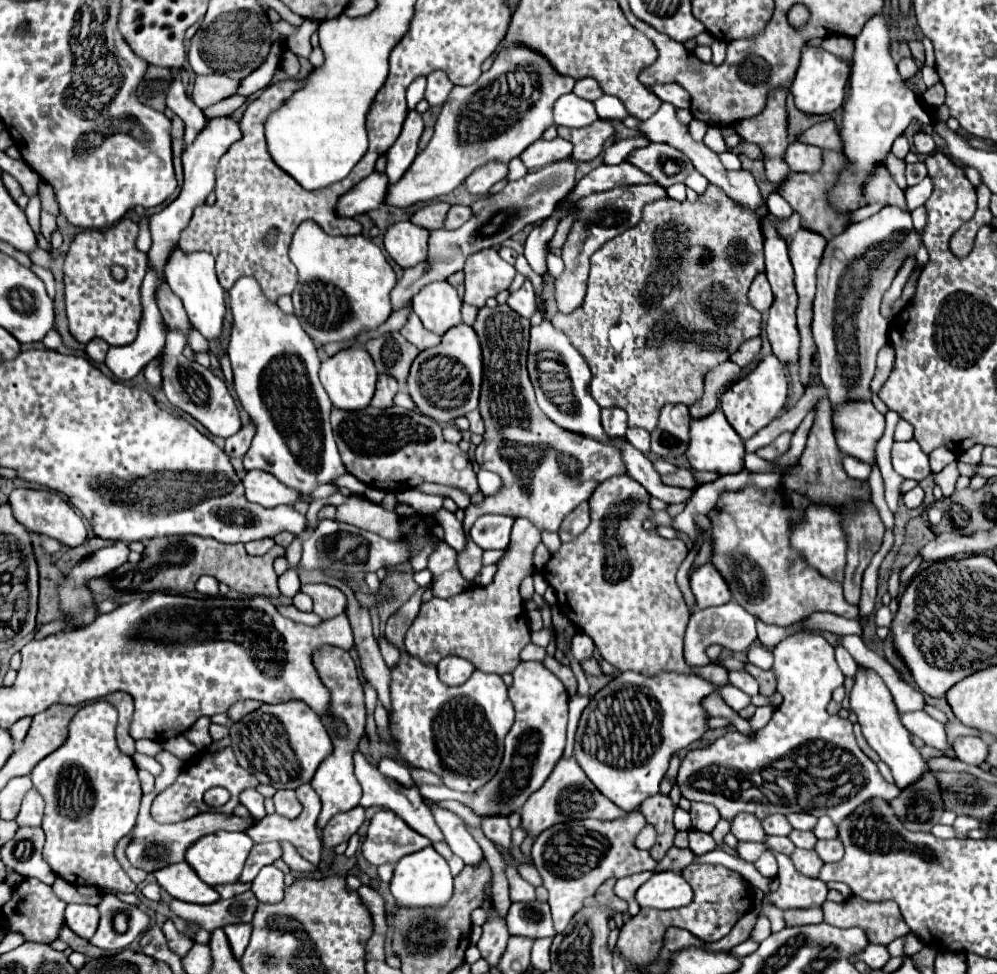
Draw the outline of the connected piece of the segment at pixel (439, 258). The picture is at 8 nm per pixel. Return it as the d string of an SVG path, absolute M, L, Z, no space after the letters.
M564 159L560 163L546 165L538 171L530 171L522 179L508 183L500 193L486 195L486 197L478 199L476 203L472 203L472 217L462 227L458 227L454 231L448 231L448 229L432 231L428 261L422 261L414 267L404 269L402 279L398 279L396 287L390 293L392 311L398 311L398 309L406 307L408 303L412 303L416 291L420 291L428 283L446 281L450 275L462 271L464 263L470 255L474 255L482 249L498 247L504 241L508 241L512 235L520 233L524 227L536 225L536 223L548 219L554 213L558 201L572 191L574 183L576 183L574 175L576 175L576 163L572 159Z

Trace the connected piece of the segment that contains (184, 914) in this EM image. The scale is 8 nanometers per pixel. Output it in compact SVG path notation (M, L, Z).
M252 891L236 895L232 899L220 899L210 905L192 905L186 901L172 899L170 911L186 923L196 923L206 931L226 927L230 923L250 923L256 913L258 901Z

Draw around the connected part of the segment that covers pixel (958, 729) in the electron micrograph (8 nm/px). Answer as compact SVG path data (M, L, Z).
M950 721L950 723L946 725L946 731L948 731L948 739L950 739L950 743L952 743L954 737L960 737L960 735L980 735L976 729L970 729L970 727L962 725L960 721Z

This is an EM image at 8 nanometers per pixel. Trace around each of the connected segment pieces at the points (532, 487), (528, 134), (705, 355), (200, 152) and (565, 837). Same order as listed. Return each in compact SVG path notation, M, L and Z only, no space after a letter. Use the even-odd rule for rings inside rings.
M498 305L494 309L482 307L472 327L482 345L484 379L480 393L480 415L486 425L484 441L476 447L476 463L480 469L500 475L502 487L494 499L500 499L502 515L526 517L536 523L536 527L558 531L562 519L582 501L586 501L604 479L626 473L624 463L620 463L620 455L616 455L612 447L604 447L604 443L596 443L594 439L584 439L582 435L562 431L562 427L556 427L536 405L534 391L530 389L530 377L524 367L528 355L530 319L516 315L516 311L512 311L508 305Z
M512 47L512 51L502 49L490 71L482 73L474 85L452 89L442 105L428 147L414 159L398 183L388 185L384 201L392 207L408 207L420 201L430 201L454 191L476 167L488 161L510 161L512 157L518 157L530 143L542 137L546 127L552 125L552 107L556 99L564 93L572 93L572 89L574 81L570 77L556 75L556 71L552 71L552 67L548 67L548 63L544 63L544 59L540 59L534 51L524 51L524 47Z
M708 185L706 191L702 195L698 195L698 199L692 201L676 201L676 199L658 199L654 203L648 203L642 211L642 219L638 221L638 225L634 225L632 229L626 229L624 233L616 235L614 239L606 241L594 255L592 255L592 267L590 267L590 279L588 279L588 293L584 303L564 315L564 313L556 313L552 323L554 327L560 327L560 331L564 331L568 335L568 339L572 341L572 345L580 351L580 355L584 355L584 359L590 365L592 371L592 383L590 383L590 391L592 397L596 399L596 403L600 407L620 407L626 411L628 415L628 427L642 427L646 431L654 431L656 423L658 423L658 415L660 415L660 407L664 407L664 403L684 403L684 405L692 405L702 397L704 391L704 375L708 369L716 367L718 363L726 361L744 341L758 337L760 335L760 321L762 315L748 303L748 287L754 281L754 277L758 273L764 273L764 237L760 235L760 223L756 219L756 215L744 207L740 207L734 199L730 199L720 187L716 185ZM704 251L712 253L712 259L702 263L702 255Z
M216 117L210 119L206 123L206 127L200 131L200 135L196 137L196 141L192 145L188 145L182 153L182 165L184 165L184 185L180 195L160 213L154 213L150 219L150 233L152 233L152 249L148 253L148 259L152 259L152 263L156 263L156 267L160 267L160 275L164 275L164 263L168 261L168 255L172 253L172 249L176 247L178 239L180 239L180 231L188 225L192 211L206 201L208 193L214 191L214 173L216 173L216 163L220 161L220 157L230 149L232 143L236 143L240 139L240 121L232 119L232 117Z
M630 811L630 815L614 819L614 821L600 821L600 819L582 819L582 821L564 821L558 825L548 827L546 831L542 831L532 847L532 861L536 865L536 869L540 871L542 879L544 879L544 887L548 889L550 897L548 903L552 907L552 919L554 919L554 929L556 935L562 933L568 925L568 921L572 919L572 915L584 905L586 897L592 897L596 893L596 889L610 877L628 877L634 873L642 873L642 871L652 871L656 867L656 861L648 855L648 851L640 851L634 847L634 837L638 835L638 831L644 827L644 817L640 815L640 811Z

